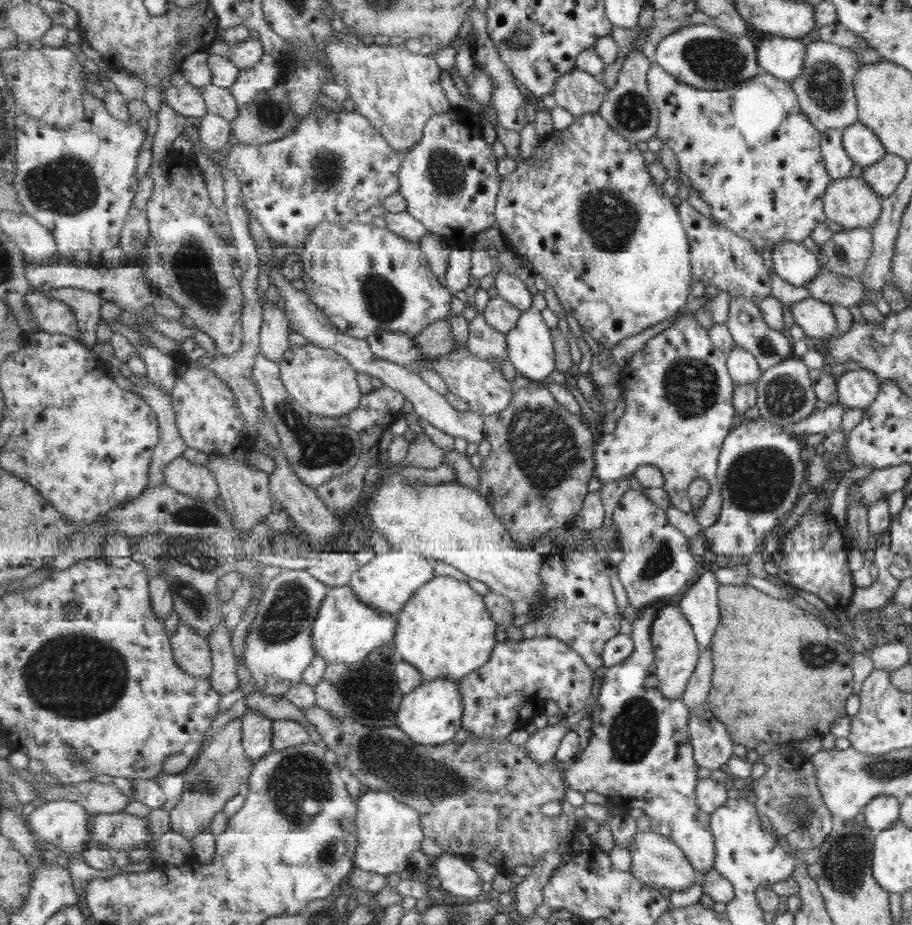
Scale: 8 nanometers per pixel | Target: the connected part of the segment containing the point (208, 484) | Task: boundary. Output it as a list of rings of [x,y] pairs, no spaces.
[[[183,455],[165,467],[164,475],[167,485],[191,498],[210,502],[220,495],[220,486],[208,467],[191,462]]]

